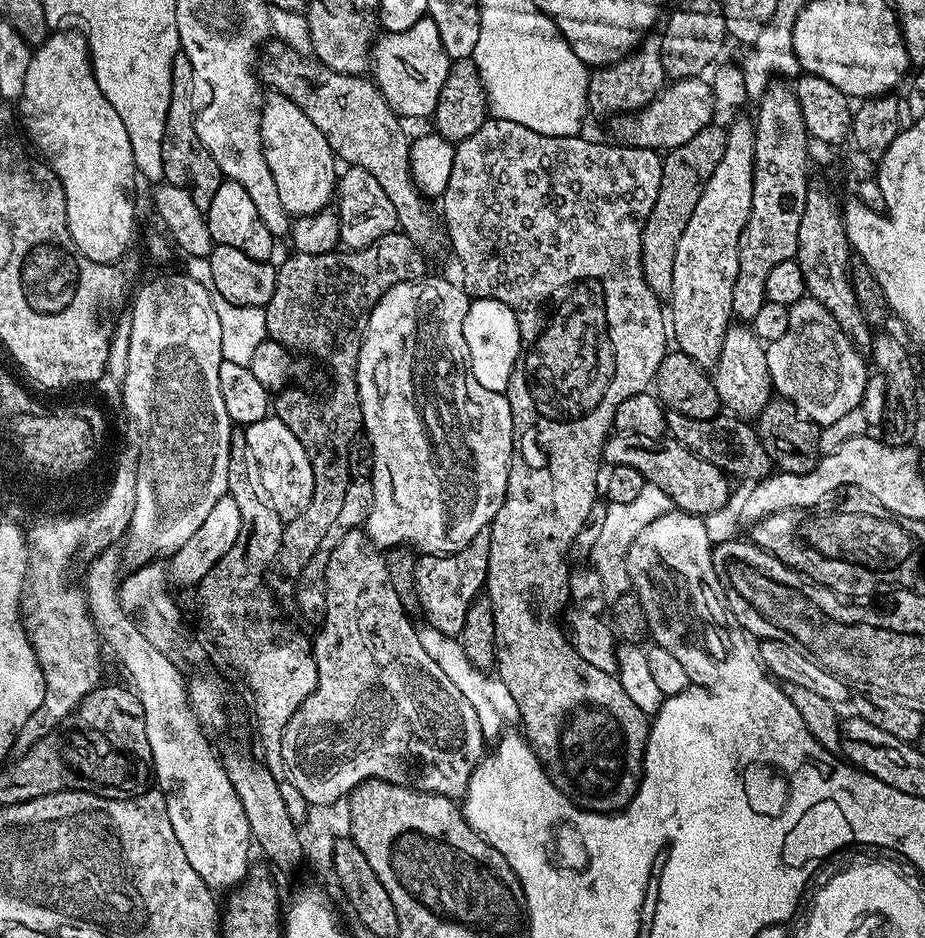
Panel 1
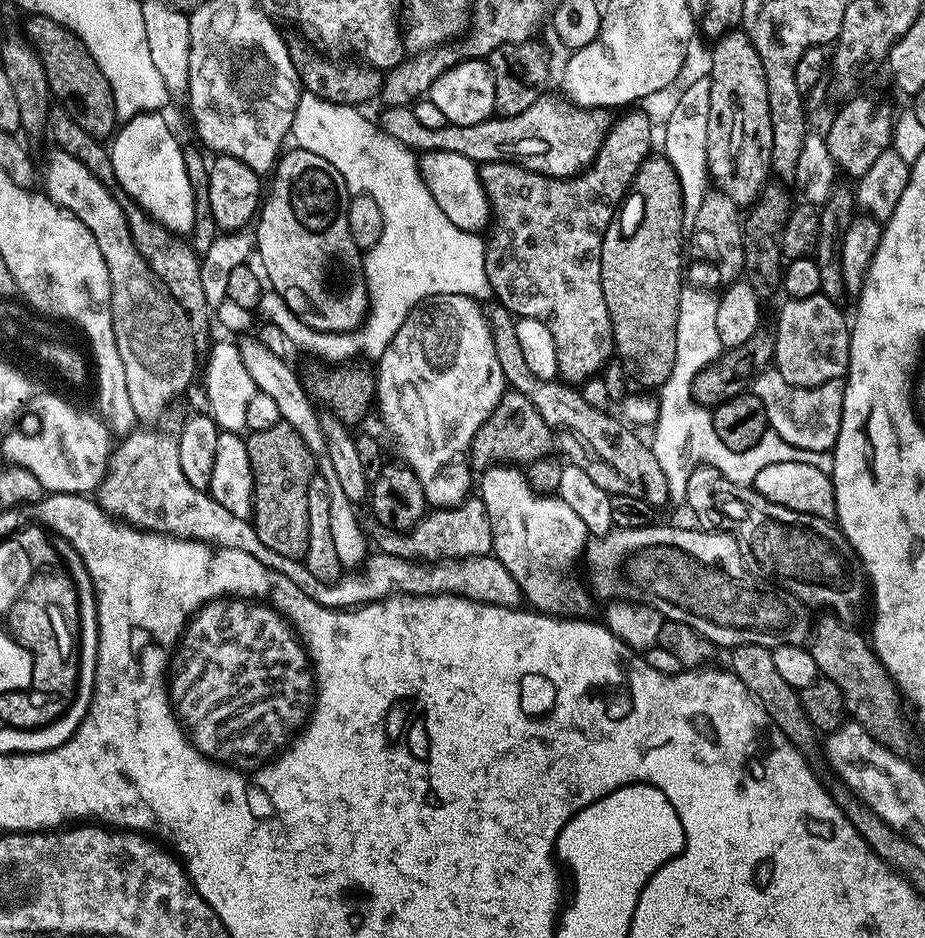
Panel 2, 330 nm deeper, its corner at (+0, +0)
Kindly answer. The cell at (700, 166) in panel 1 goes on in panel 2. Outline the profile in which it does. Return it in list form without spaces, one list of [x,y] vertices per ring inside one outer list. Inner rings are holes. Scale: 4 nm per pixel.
[[[663,154],[649,155],[647,160],[642,162],[642,166],[638,170],[638,174],[632,179],[632,193],[625,196],[620,202],[619,209],[615,216],[612,217],[610,226],[606,230],[606,234],[602,238],[602,254],[600,255],[600,265],[602,266],[602,294],[606,298],[606,310],[610,314],[610,322],[612,323],[612,343],[614,352],[626,369],[627,375],[632,376],[640,384],[645,384],[645,389],[656,390],[664,385],[670,378],[671,371],[674,369],[675,360],[675,326],[678,322],[678,308],[680,291],[682,282],[680,279],[684,276],[684,252],[686,256],[686,227],[683,222],[683,196],[679,187],[678,174],[675,173],[674,166],[668,161]]]

